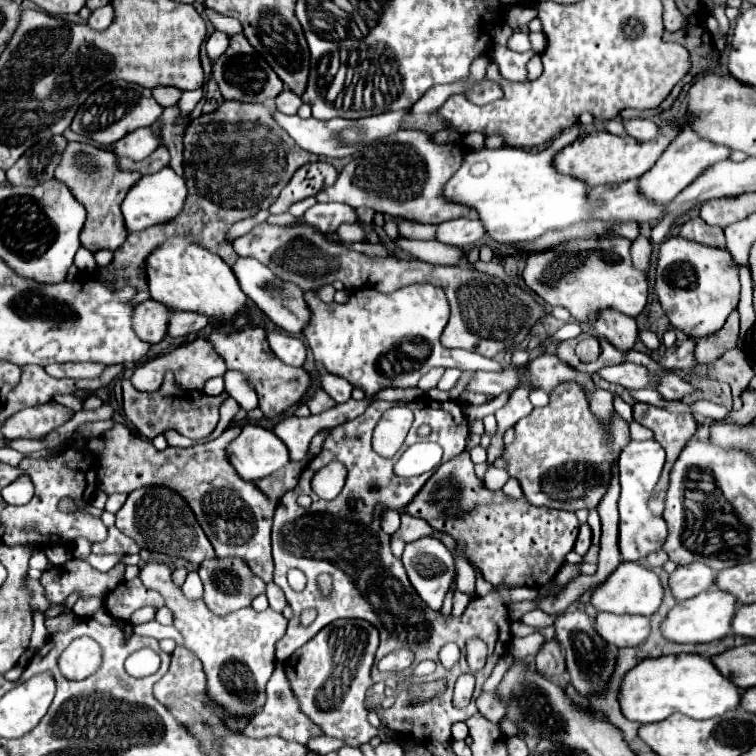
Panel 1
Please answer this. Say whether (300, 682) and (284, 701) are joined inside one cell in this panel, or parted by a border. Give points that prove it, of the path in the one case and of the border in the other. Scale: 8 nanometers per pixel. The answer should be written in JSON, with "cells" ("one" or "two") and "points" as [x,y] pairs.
{"cells":"two","points":[[285,664],[284,670],[288,679],[288,686],[291,686],[292,694],[296,697],[299,709],[315,725],[318,725],[324,734]]}

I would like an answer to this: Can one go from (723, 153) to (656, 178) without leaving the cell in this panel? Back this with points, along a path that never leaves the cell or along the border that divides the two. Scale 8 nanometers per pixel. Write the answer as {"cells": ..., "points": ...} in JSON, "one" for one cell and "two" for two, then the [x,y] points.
{"cells":"one","points":[[689,156]]}

